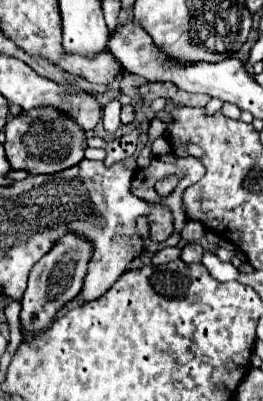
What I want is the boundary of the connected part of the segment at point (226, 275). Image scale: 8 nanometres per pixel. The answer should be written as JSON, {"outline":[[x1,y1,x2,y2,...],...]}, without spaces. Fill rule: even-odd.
{"outline":[[205,251,201,263,203,263,203,265,209,269,209,273,211,273,215,279,219,279,219,281,233,281,233,279,237,279,237,275,239,275,239,271,237,271,231,263,221,261,213,251]]}

